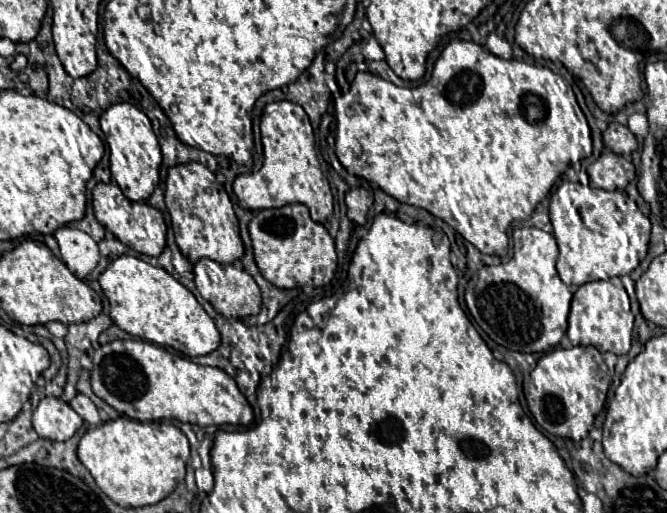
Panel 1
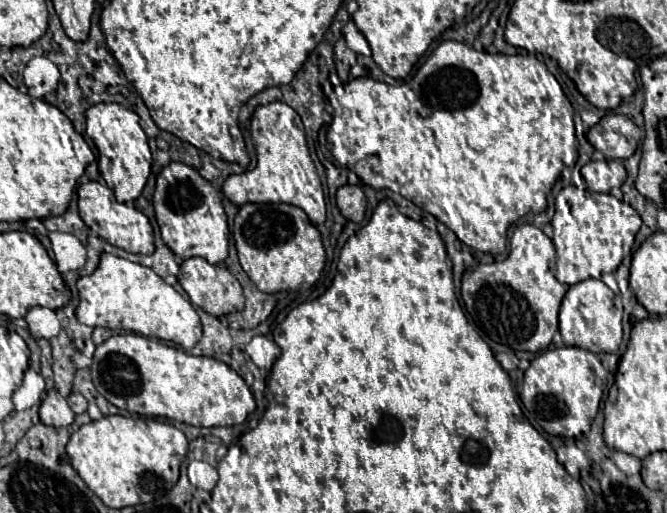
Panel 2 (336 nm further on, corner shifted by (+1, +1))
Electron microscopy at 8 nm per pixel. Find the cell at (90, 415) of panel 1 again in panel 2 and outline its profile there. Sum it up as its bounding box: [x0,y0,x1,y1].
[67,392,87,414]

